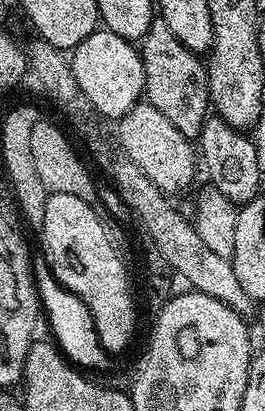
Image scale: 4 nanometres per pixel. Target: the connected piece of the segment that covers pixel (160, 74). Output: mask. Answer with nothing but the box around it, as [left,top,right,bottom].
[140,17,212,140]

